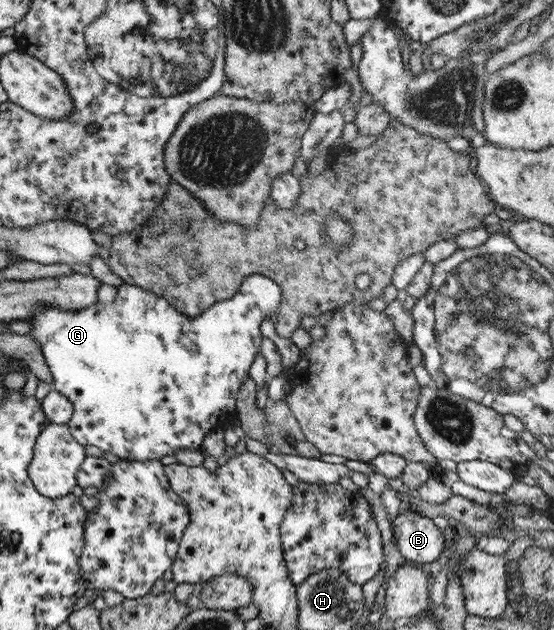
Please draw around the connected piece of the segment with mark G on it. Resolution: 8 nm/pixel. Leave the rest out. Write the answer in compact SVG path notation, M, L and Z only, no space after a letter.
M248 275L242 280L242 283L236 290L236 293L230 298L221 302L214 302L207 306L203 312L197 316L186 317L182 312L176 311L162 296L154 292L148 292L144 288L132 284L120 284L117 287L117 294L114 301L110 303L93 303L91 306L82 309L72 309L66 311L53 305L41 305L33 315L29 315L25 322L32 325L30 335L40 346L41 358L45 359L46 365L52 376L52 389L66 396L73 405L73 412L66 425L72 439L76 443L83 445L94 445L102 452L110 453L120 460L160 460L164 456L174 455L178 449L190 449L199 451L205 435L213 432L215 428L226 428L232 417L236 414L235 399L239 387L243 381L249 377L249 367L254 356L259 351L261 344L260 331L258 326L262 319L271 318L277 312L281 298L280 288L267 277L263 275Z

